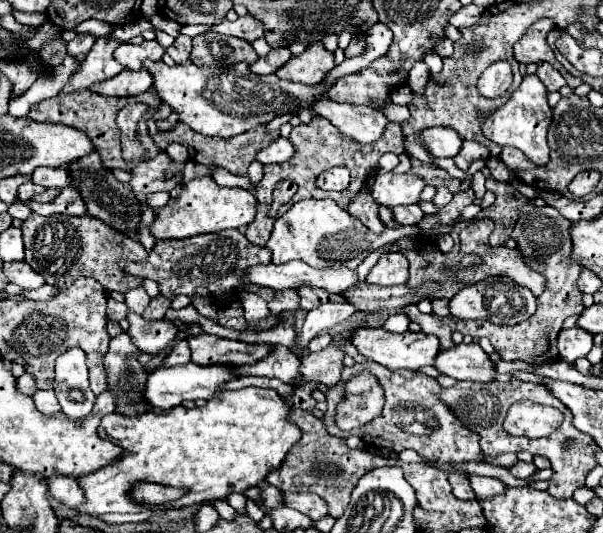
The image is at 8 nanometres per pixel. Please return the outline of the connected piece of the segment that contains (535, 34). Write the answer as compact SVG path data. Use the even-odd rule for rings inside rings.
M539 19L535 21L535 25L531 25L527 29L527 33L521 37L521 41L515 43L515 59L519 63L539 63L539 61L547 61L551 63L557 71L563 73L563 77L567 79L569 87L579 87L581 79L573 77L571 73L565 71L565 67L555 59L553 49L547 45L547 33L555 29L555 21L551 19Z

